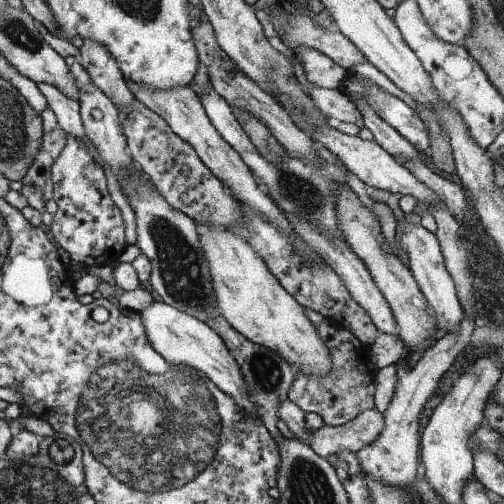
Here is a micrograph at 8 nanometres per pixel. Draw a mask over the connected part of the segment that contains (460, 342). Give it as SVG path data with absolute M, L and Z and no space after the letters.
M464 315L454 330L448 331L445 336L436 340L430 348L426 349L417 364L408 369L408 366L397 366L397 381L393 397L389 402L388 408L383 412L385 425L380 436L355 455L360 461L361 467L368 475L394 486L407 487L416 481L418 470L418 453L420 442L420 412L422 407L432 397L442 375L452 366L453 361L470 344L471 336L475 331L476 318Z

